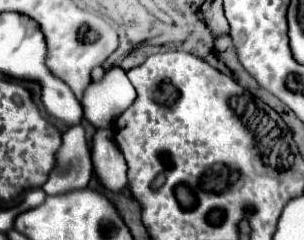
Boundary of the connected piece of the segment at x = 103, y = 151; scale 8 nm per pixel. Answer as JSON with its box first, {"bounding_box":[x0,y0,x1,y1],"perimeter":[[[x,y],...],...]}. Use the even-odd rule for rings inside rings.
{"bounding_box":[92,129,126,191],"perimeter":[[[96,129],[92,139],[94,173],[110,191],[120,191],[126,185],[126,161],[114,141],[112,129]]]}

